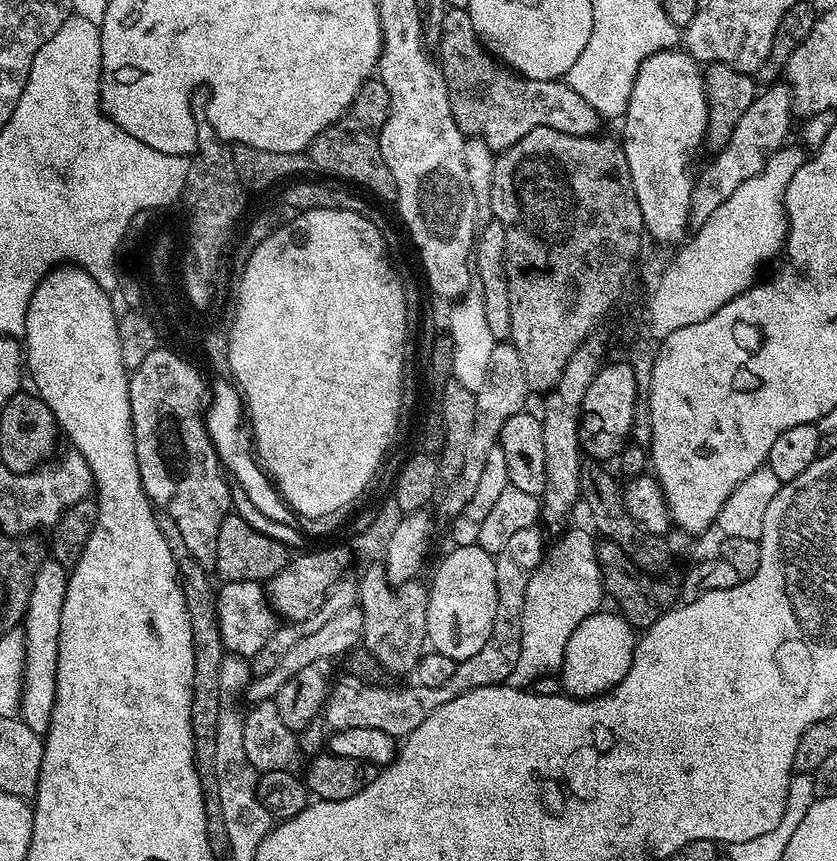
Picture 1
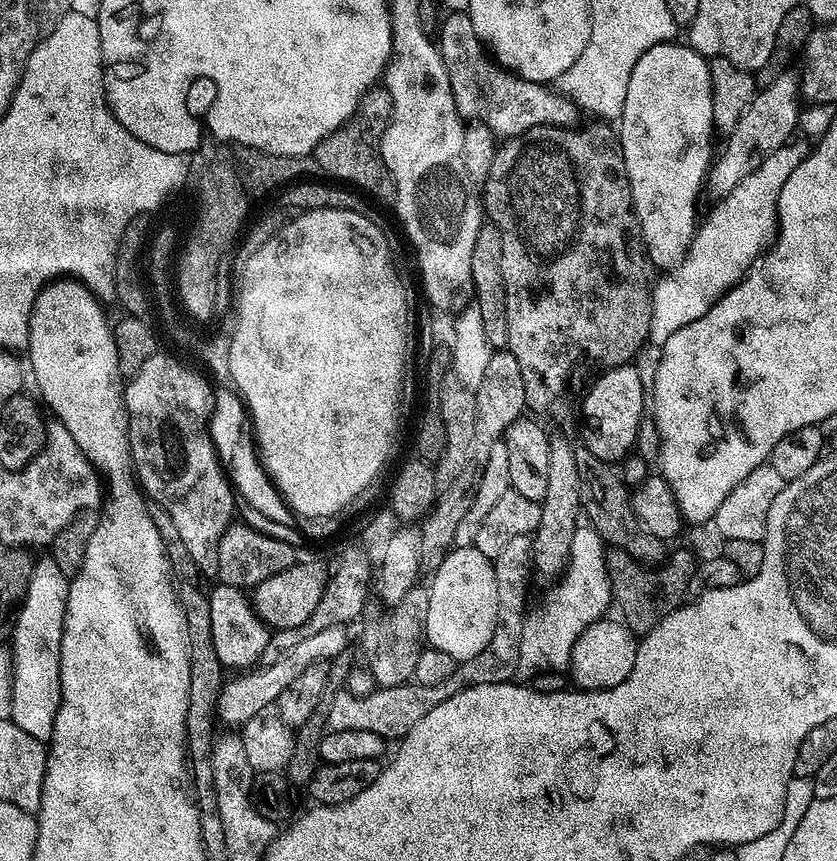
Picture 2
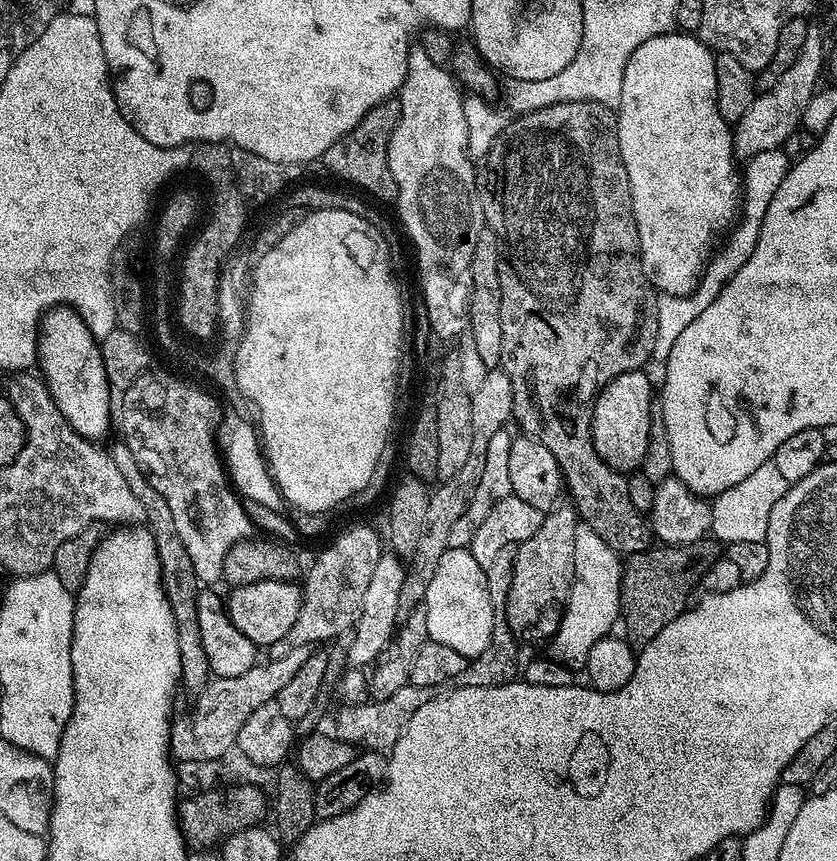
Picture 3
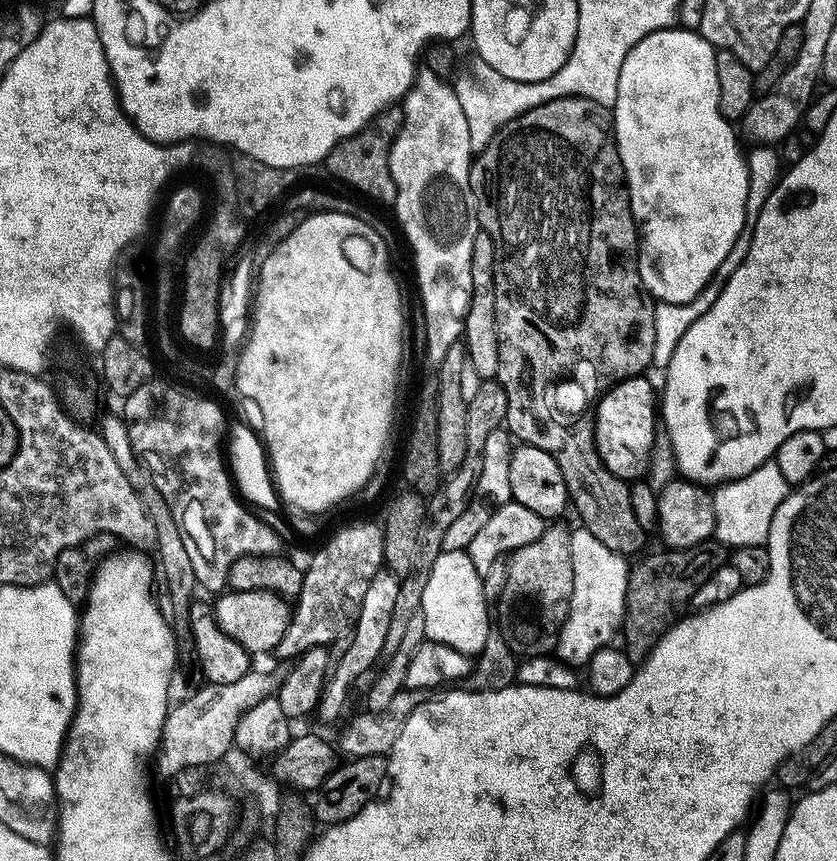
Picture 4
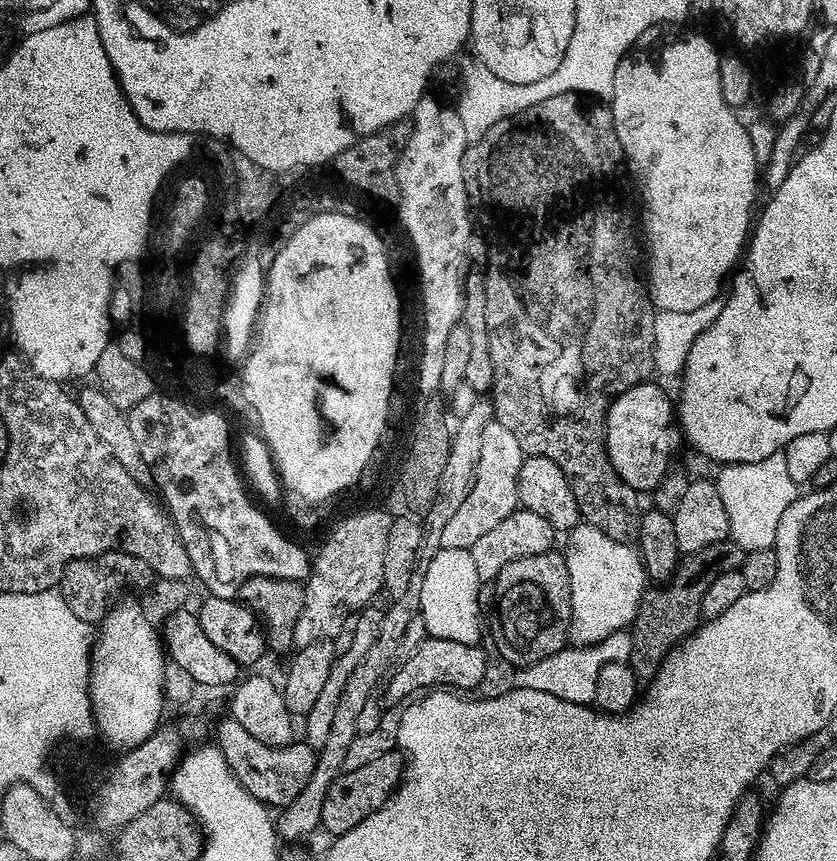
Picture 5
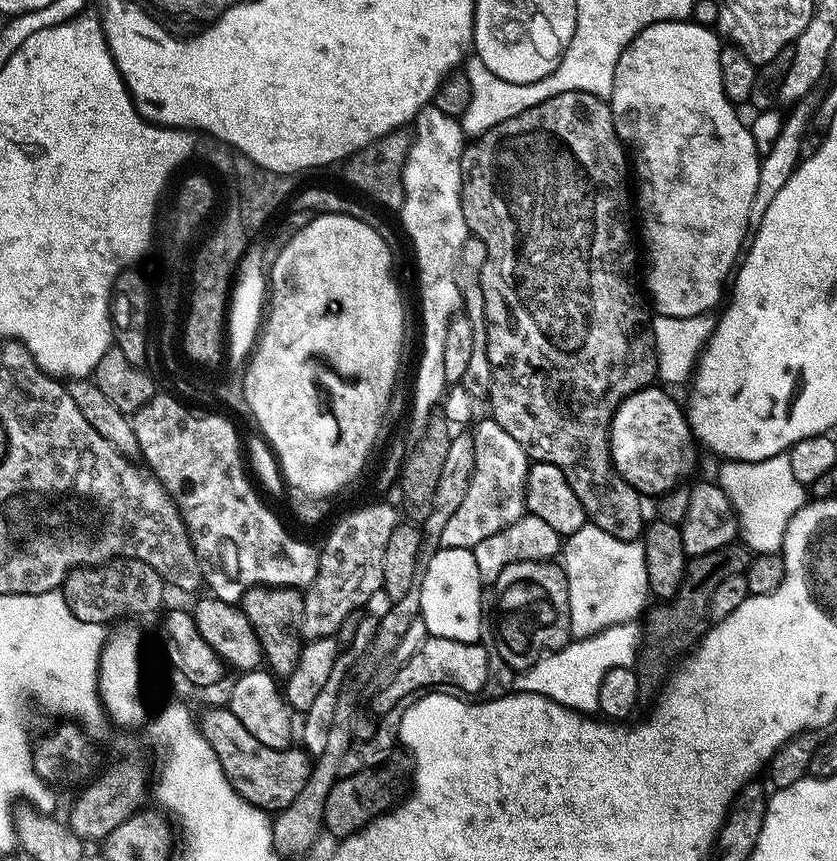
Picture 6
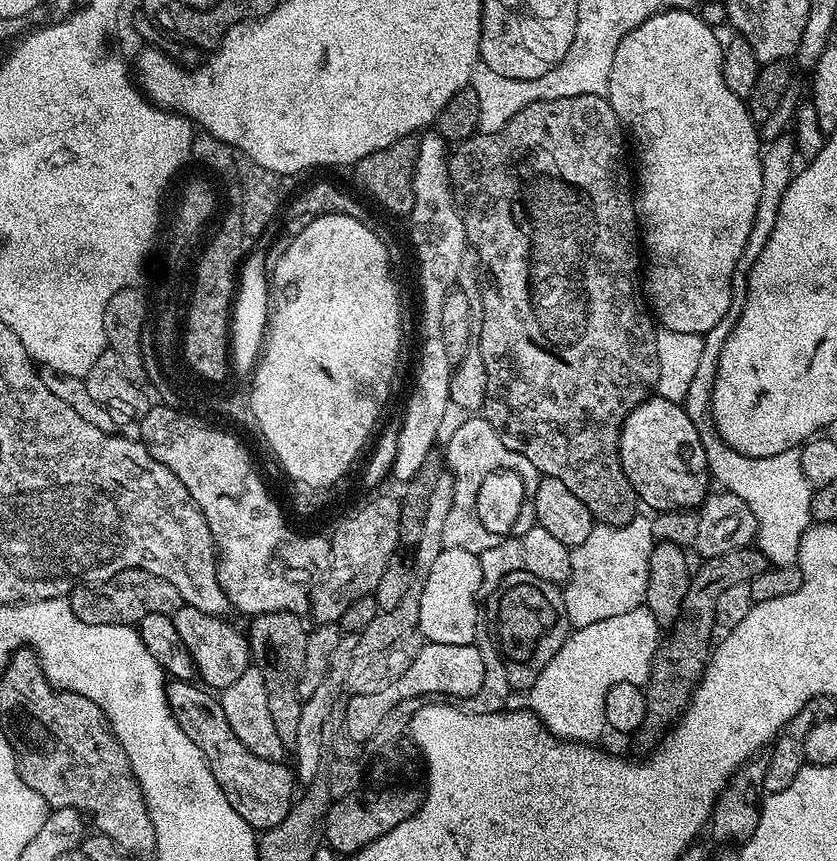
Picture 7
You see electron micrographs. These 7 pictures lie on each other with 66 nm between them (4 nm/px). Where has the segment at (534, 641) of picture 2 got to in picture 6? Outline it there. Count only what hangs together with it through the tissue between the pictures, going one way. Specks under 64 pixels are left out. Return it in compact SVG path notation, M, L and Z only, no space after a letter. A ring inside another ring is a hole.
M586 523L563 541L562 567L568 583L573 637L593 636L614 624L639 621L645 615L650 593L646 554L639 539L619 540L597 524Z

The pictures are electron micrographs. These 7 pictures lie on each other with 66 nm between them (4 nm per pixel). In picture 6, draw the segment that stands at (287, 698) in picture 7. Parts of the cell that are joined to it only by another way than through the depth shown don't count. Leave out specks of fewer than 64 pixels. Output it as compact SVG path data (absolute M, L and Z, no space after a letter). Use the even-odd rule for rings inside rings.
M290 588L253 590L242 601L242 611L250 622L260 643L260 655L267 671L277 678L287 678L298 666L300 651L306 643L302 630L304 598L299 591Z

